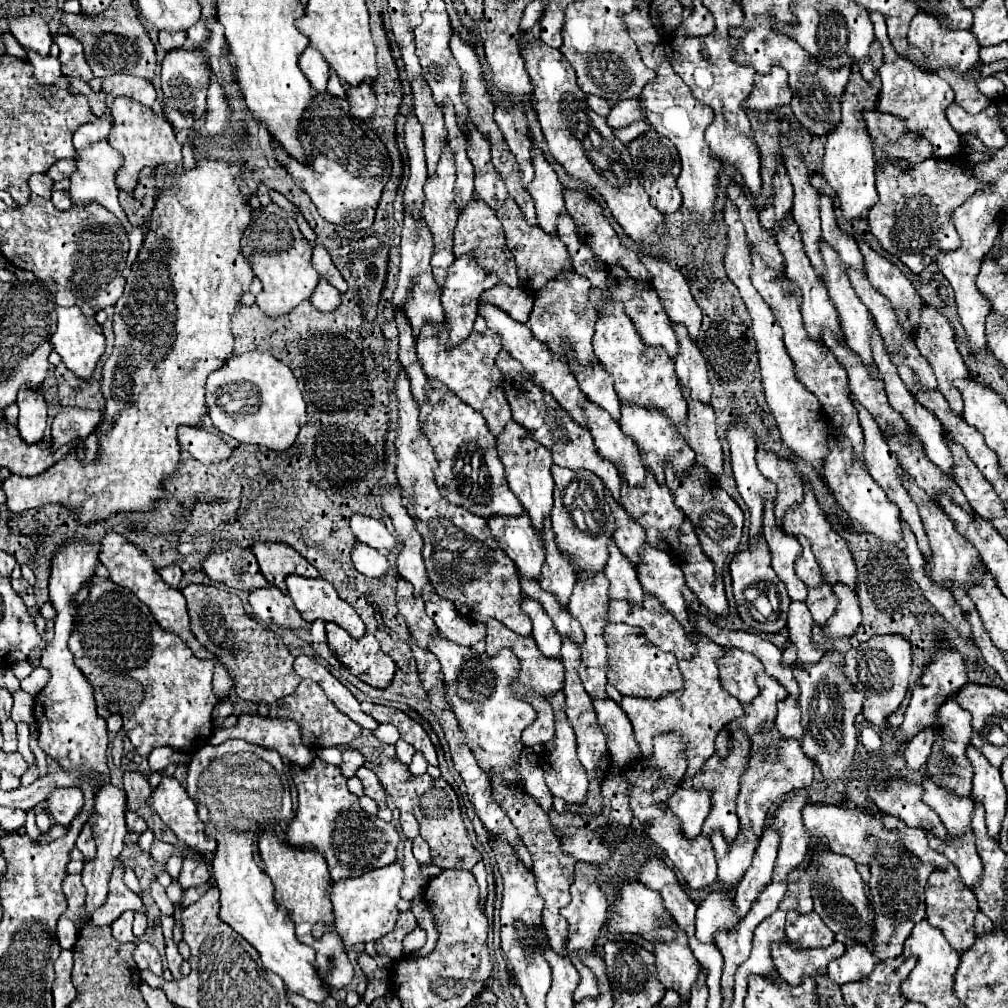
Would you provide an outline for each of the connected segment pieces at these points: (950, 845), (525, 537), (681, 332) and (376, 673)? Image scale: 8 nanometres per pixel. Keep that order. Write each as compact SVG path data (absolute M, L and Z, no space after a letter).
M927 828L927 836L929 836L931 848L945 854L959 868L963 884L973 888L973 884L983 872L983 864L975 850L973 834L969 832L969 836L961 836L961 840L953 840L953 836L945 836L945 840L941 840L939 836L933 836L931 828Z
M523 512L521 516L491 516L487 526L507 556L513 558L517 570L523 576L537 580L545 562L545 548L541 534L529 520L529 514Z
M673 324L673 332L679 342L679 350L675 356L675 374L679 378L681 386L689 386L691 398L709 402L711 400L711 384L707 378L707 366L705 360L693 344L689 332L685 332L683 324Z
M327 622L325 628L331 652L353 676L373 688L387 688L395 676L395 662L381 652L373 634L365 634L361 640L355 640L333 622Z

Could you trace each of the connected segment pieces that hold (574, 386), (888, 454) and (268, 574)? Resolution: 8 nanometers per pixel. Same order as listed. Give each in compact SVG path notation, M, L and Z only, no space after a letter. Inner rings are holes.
M479 302L479 316L485 318L487 326L495 332L501 334L501 340L503 340L503 348L517 360L523 364L525 370L533 370L533 380L537 386L545 388L547 392L551 392L555 396L555 400L569 412L569 416L581 424L581 426L587 426L585 422L585 416L583 416L583 408L581 404L585 402L585 394L579 390L579 384L577 384L577 378L573 376L573 372L569 368L565 368L565 364L561 364L561 360L557 360L557 356L553 356L553 352L549 352L545 348L545 344L541 344L541 340L537 340L533 336L533 332L529 332L529 326L527 324L521 324L513 318L507 316L507 312L503 312L501 308L497 308L495 304L489 304L489 302Z
M855 404L855 408L857 408L857 412L859 412L859 424L861 424L861 428L863 428L863 456L865 456L867 470L869 470L871 478L885 490L887 498L889 498L893 504L899 506L901 518L911 526L913 534L917 536L917 542L919 542L919 548L921 548L925 560L929 560L929 540L927 540L927 536L925 536L925 530L923 530L923 524L921 524L917 506L915 506L915 502L909 498L907 490L901 486L901 480L899 480L899 476L897 476L897 472L895 472L897 458L893 456L893 452L891 452L887 440L881 436L881 432L877 432L877 422L873 420L873 416L869 416L869 412L865 412L865 408L861 408L861 404Z
M259 542L253 546L253 554L261 566L263 576L275 588L285 588L285 576L297 574L305 578L319 578L317 568L313 568L305 558L301 558L293 548L279 542Z

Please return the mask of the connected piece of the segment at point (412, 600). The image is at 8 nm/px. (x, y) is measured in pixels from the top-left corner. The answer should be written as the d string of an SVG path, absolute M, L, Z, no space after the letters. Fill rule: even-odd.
M397 576L395 602L397 602L397 608L411 630L411 636L417 640L417 644L421 648L427 648L427 642L431 636L437 634L437 628L435 628L433 620L425 614L423 600L413 594L413 586L407 580L403 580L401 576Z

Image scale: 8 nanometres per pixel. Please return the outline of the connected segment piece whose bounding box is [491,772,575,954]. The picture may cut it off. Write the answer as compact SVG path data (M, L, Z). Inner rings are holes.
M491 772L491 788L493 788L493 798L497 800L497 804L505 810L505 814L511 818L513 826L519 830L519 836L523 840L523 844L527 846L527 850L531 852L531 860L533 860L533 876L535 876L535 886L539 892L539 898L543 898L543 926L547 930L549 936L549 944L555 952L565 954L565 942L567 942L567 920L559 914L559 910L563 906L569 904L571 894L569 894L569 886L575 880L573 868L575 868L575 860L573 856L563 854L561 844L557 840L557 836L551 830L549 818L545 814L543 808L539 808L539 804L525 794L521 788L509 788L509 784L501 784L501 776L497 776L495 772Z

